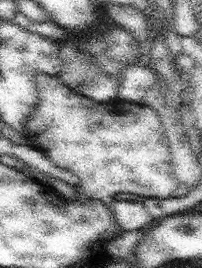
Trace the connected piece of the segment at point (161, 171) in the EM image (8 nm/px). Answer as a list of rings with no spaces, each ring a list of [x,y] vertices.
[[[45,72],[36,74],[39,104],[27,119],[27,137],[34,146],[43,151],[53,163],[76,174],[80,179],[79,190],[89,198],[112,205],[117,194],[125,192],[144,198],[169,198],[180,184],[172,173],[171,151],[165,136],[163,123],[157,110],[142,105],[125,103],[123,99],[115,104],[99,104],[67,87],[58,75]]]

